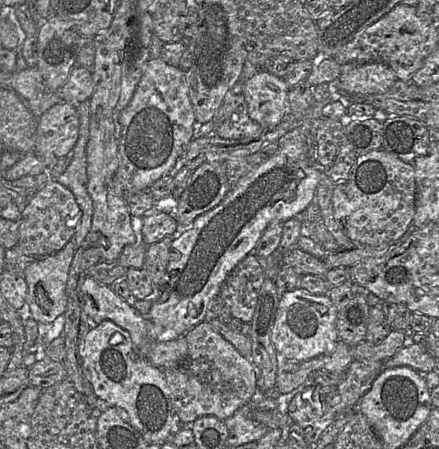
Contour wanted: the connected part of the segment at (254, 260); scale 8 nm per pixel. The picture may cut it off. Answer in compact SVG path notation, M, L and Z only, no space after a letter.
M254 253L247 255L230 272L219 294L232 318L245 323L252 320L264 279L260 260Z

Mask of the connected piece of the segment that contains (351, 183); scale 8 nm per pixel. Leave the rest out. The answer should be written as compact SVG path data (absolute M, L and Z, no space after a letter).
M377 149L358 156L348 178L335 184L332 194L334 218L351 241L380 246L399 239L412 225L415 212L416 181L413 163L406 163L393 153Z

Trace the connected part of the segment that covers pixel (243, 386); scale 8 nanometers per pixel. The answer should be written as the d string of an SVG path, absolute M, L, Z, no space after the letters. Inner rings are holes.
M202 321L184 334L187 342L187 355L176 367L162 369L168 388L173 410L183 426L190 426L197 418L213 415L225 420L236 410L250 402L258 391L256 371L250 358L242 356L235 347L216 332L209 321Z

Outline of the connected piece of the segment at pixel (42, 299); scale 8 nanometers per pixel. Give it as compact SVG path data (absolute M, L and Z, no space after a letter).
M70 240L60 251L46 257L29 260L23 268L23 276L28 286L26 303L31 317L38 324L51 324L59 315L65 313L66 284L75 252L75 243Z

